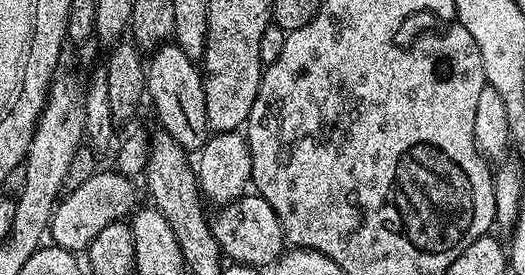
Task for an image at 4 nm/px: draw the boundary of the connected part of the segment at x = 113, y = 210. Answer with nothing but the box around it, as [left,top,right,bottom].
[48,169,139,252]

